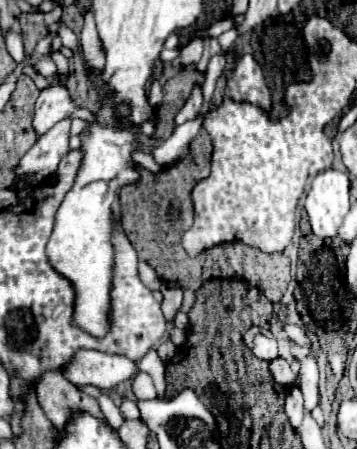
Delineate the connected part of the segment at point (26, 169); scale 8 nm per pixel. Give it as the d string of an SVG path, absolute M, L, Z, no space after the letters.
M72 118L60 120L54 128L50 128L44 136L36 140L36 144L24 154L16 168L16 176L32 176L32 180L46 178L52 174L62 160L62 156L68 154L68 140L70 140L70 126Z

